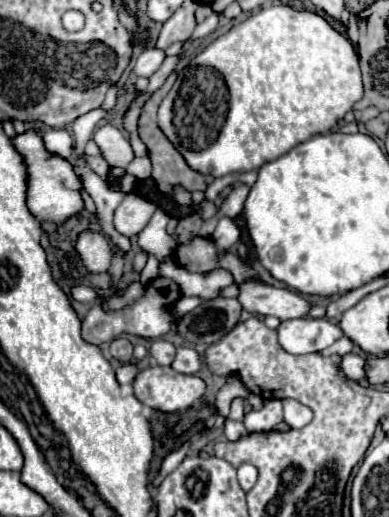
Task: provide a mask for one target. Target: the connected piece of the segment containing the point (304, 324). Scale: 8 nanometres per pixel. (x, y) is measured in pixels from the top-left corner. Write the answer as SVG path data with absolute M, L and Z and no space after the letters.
M313 317L281 321L275 331L281 347L293 355L323 351L325 347L333 345L337 339L343 337L339 325L327 319L313 319Z

